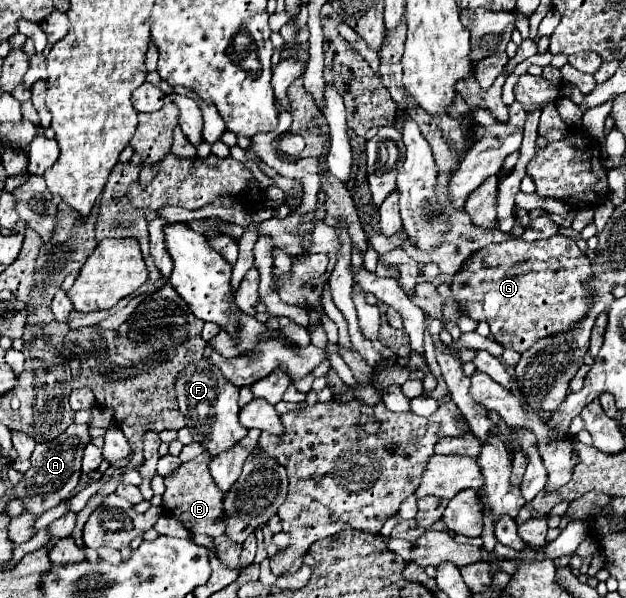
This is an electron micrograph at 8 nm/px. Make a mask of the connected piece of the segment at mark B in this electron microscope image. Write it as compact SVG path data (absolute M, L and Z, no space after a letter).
M201 452L197 458L181 464L175 472L165 476L165 494L163 494L163 510L175 516L191 534L209 534L215 538L215 552L217 558L223 560L227 566L235 566L241 554L241 546L227 544L223 536L223 526L219 526L221 512L223 512L223 492L217 488L215 480L211 478L209 470L209 454Z

